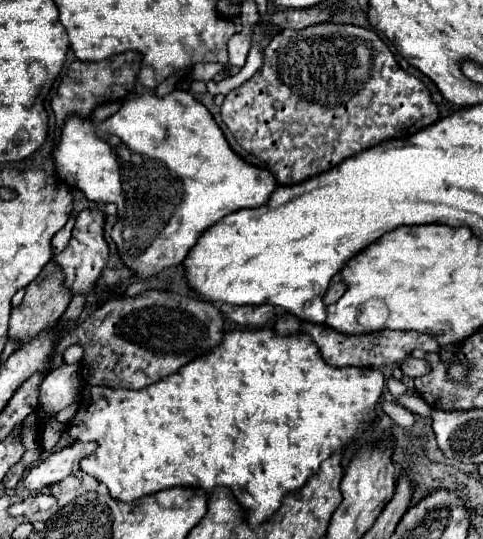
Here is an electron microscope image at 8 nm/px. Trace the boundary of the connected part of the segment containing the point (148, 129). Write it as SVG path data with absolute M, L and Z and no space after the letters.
M173 90L167 96L131 96L103 122L69 116L61 128L53 160L57 174L67 184L77 186L87 198L117 204L119 220L111 230L111 238L123 264L139 280L155 276L165 268L179 266L207 228L235 210L265 204L269 194L275 190L269 170L243 162L229 148L209 110L185 90Z

